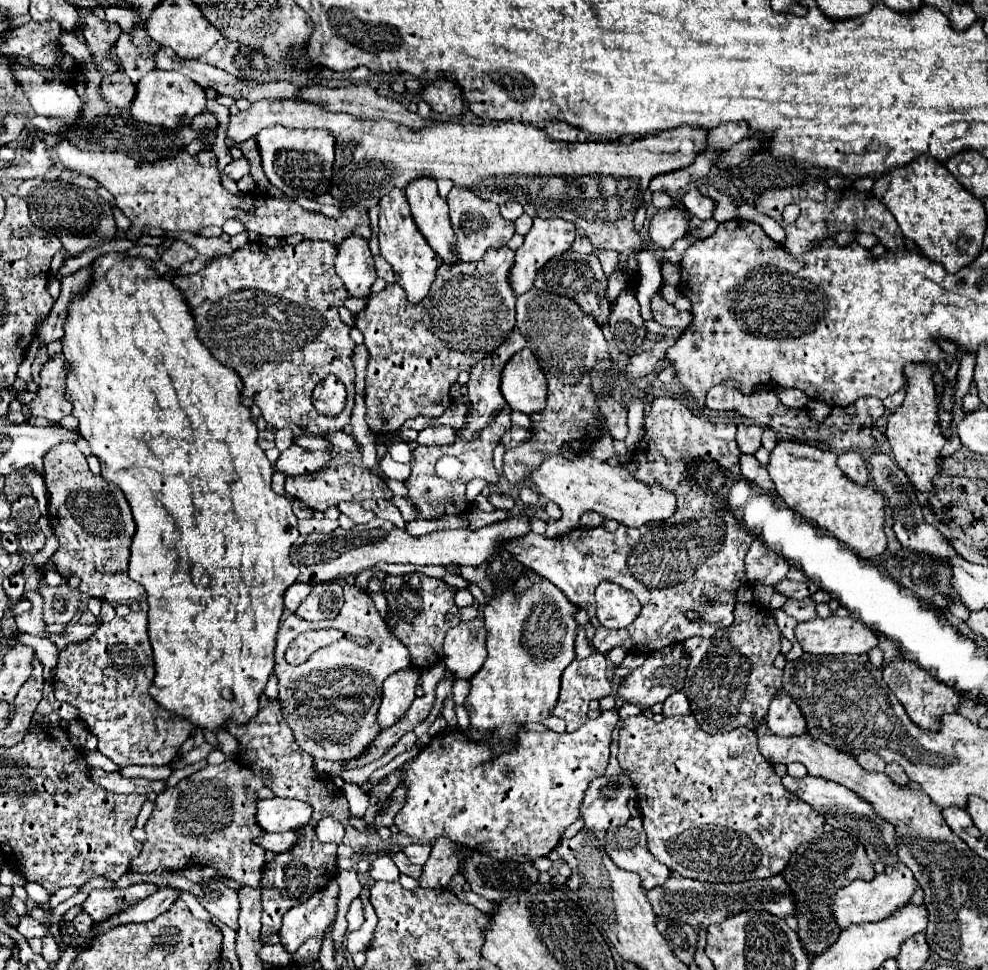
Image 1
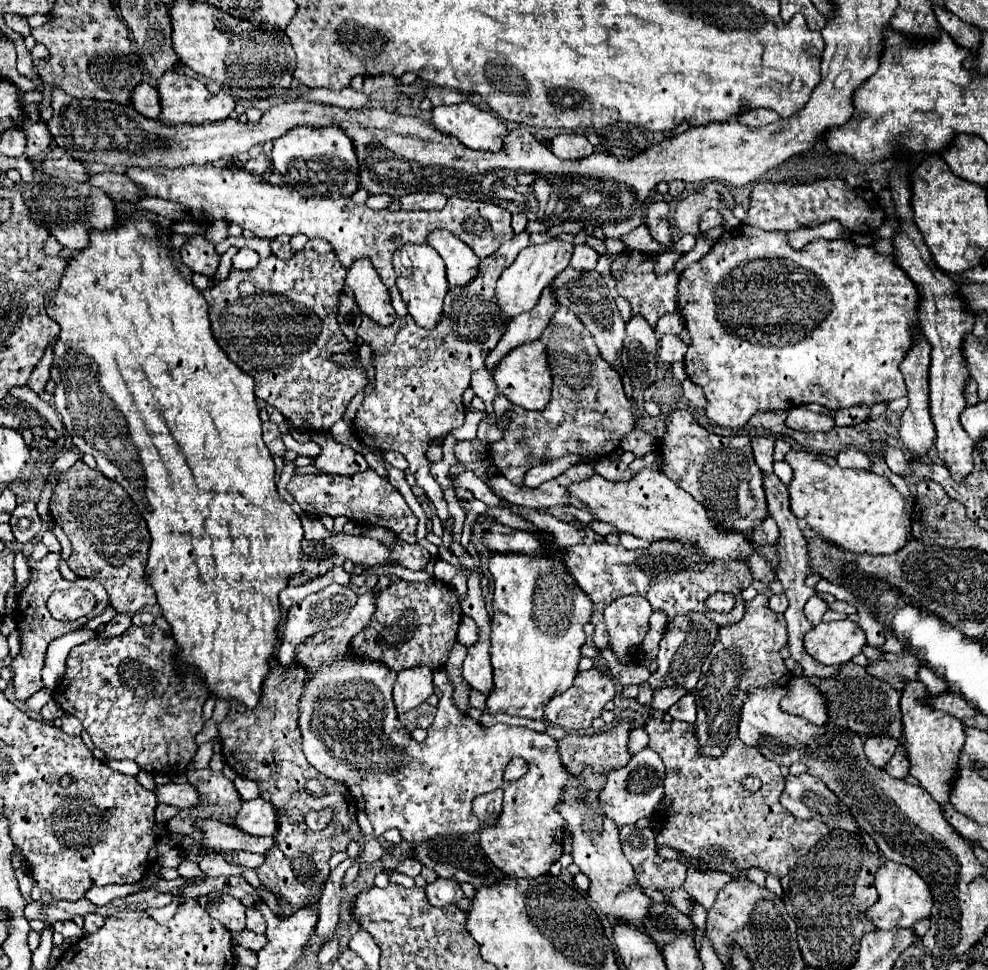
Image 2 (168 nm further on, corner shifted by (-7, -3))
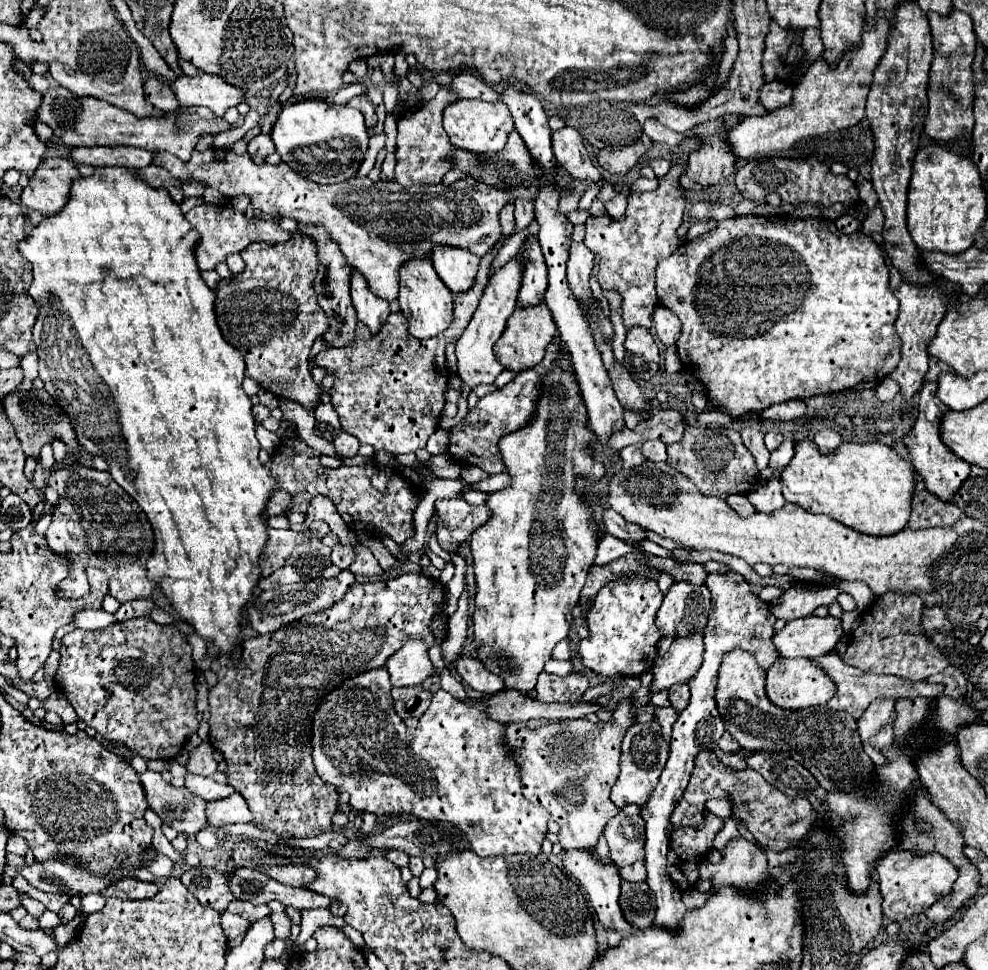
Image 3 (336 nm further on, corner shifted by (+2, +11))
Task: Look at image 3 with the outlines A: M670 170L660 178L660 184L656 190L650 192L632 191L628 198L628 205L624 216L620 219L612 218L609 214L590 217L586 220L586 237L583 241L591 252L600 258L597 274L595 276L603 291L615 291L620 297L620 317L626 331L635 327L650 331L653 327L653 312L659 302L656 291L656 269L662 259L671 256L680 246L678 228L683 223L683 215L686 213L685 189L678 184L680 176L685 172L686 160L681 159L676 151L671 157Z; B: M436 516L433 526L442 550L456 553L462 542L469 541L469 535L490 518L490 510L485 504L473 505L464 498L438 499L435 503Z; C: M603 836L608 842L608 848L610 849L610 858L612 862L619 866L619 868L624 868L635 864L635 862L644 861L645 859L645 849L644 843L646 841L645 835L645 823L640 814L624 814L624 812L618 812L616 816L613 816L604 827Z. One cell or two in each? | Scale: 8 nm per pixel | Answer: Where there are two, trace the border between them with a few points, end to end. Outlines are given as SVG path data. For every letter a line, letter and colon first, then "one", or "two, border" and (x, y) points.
A: one
B: one
C: one

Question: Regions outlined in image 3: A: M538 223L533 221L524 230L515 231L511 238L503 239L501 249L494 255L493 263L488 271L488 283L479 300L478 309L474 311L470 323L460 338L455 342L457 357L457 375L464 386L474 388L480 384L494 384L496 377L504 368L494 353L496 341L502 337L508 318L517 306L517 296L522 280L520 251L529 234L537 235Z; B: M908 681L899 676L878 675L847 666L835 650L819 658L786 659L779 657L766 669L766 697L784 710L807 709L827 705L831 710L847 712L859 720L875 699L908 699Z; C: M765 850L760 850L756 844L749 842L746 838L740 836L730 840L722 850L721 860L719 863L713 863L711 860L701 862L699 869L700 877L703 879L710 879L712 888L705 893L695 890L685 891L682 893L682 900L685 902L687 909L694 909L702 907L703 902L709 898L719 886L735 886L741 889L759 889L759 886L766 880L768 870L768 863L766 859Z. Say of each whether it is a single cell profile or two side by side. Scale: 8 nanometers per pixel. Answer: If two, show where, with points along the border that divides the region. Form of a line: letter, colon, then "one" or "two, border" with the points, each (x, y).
A: two, border (519, 254), (500, 267), (488, 282)
B: two, border (812, 660), (835, 683), (835, 692), (827, 704)
C: one

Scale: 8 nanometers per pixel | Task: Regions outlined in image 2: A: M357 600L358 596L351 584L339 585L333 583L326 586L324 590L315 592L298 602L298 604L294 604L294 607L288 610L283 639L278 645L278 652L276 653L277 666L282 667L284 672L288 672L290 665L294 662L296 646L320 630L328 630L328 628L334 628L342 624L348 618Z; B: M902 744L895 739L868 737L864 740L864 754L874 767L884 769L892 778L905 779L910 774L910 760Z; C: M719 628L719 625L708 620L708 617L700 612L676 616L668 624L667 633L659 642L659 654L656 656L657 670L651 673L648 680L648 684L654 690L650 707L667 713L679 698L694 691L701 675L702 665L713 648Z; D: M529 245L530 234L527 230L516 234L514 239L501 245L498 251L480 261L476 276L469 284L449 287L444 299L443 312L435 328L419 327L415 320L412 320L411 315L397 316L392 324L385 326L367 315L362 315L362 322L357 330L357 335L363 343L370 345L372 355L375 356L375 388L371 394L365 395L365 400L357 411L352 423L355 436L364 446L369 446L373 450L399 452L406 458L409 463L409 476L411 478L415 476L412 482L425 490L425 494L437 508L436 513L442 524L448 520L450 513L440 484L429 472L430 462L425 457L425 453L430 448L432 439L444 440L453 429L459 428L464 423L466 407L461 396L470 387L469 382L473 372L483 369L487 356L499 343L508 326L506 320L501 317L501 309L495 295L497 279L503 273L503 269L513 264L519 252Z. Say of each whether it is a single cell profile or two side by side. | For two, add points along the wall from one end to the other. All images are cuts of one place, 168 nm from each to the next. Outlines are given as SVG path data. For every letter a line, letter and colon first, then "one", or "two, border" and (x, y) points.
A: one
B: two, border (901, 747), (894, 752), (884, 768)
C: two, border (654, 691), (661, 687), (675, 686), (681, 687), (687, 693)
D: one

